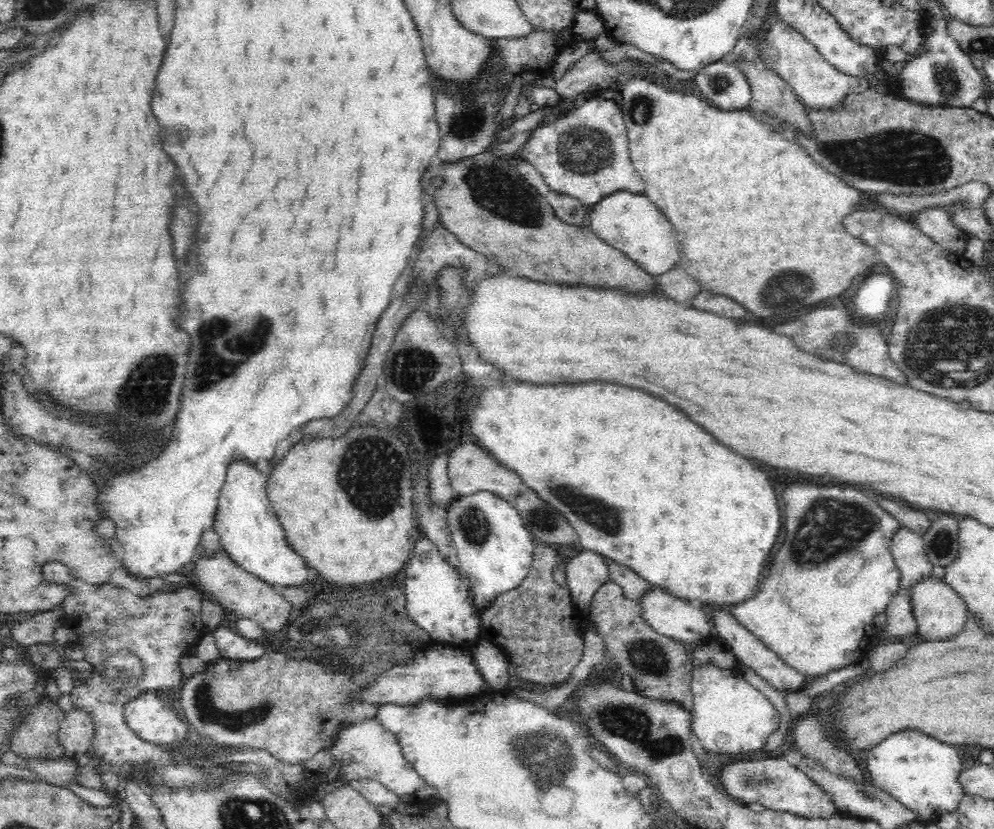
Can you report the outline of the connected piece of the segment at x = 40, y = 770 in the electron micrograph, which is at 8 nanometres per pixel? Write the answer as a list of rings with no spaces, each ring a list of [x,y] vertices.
[[[64,757],[57,760],[29,760],[27,764],[29,770],[36,776],[39,776],[40,781],[45,781],[48,784],[66,788],[68,784],[76,783],[76,776],[80,766],[76,761],[66,760]]]

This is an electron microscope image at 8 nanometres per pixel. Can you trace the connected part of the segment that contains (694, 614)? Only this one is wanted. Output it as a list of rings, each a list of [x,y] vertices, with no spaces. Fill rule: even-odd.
[[[662,587],[651,588],[639,601],[646,622],[654,631],[660,634],[678,640],[681,643],[696,642],[700,644],[714,638],[711,618],[704,614],[702,608],[696,608],[696,606],[692,606],[690,601],[666,593]]]

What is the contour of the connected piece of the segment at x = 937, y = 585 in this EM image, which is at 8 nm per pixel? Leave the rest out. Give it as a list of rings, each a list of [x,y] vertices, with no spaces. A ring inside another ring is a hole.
[[[930,576],[918,581],[906,592],[911,598],[911,607],[913,608],[913,615],[917,622],[917,633],[924,640],[951,639],[964,628],[966,621],[970,617],[966,601],[943,579],[934,579],[934,577]]]

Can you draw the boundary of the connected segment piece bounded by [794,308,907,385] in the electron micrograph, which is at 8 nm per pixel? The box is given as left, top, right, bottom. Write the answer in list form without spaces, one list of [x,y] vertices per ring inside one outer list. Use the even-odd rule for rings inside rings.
[[[822,308],[814,310],[806,316],[802,322],[802,328],[798,334],[794,334],[798,348],[806,352],[814,352],[824,360],[844,362],[860,372],[866,372],[874,376],[882,376],[898,384],[907,384],[907,378],[902,369],[890,358],[886,336],[876,326],[860,326],[854,324],[850,312],[846,308]]]

